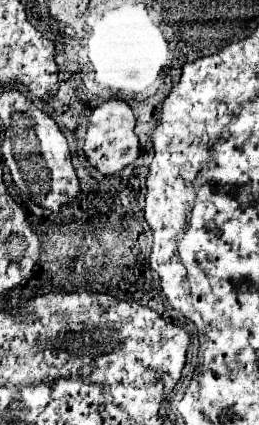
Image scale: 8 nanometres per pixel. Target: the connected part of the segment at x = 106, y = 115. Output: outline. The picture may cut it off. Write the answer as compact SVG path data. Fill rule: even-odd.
M110 99L92 111L90 125L86 131L86 141L82 147L88 161L92 163L92 167L96 167L104 175L114 175L140 157L138 137L134 133L134 123L136 121L134 121L132 107L122 99Z

